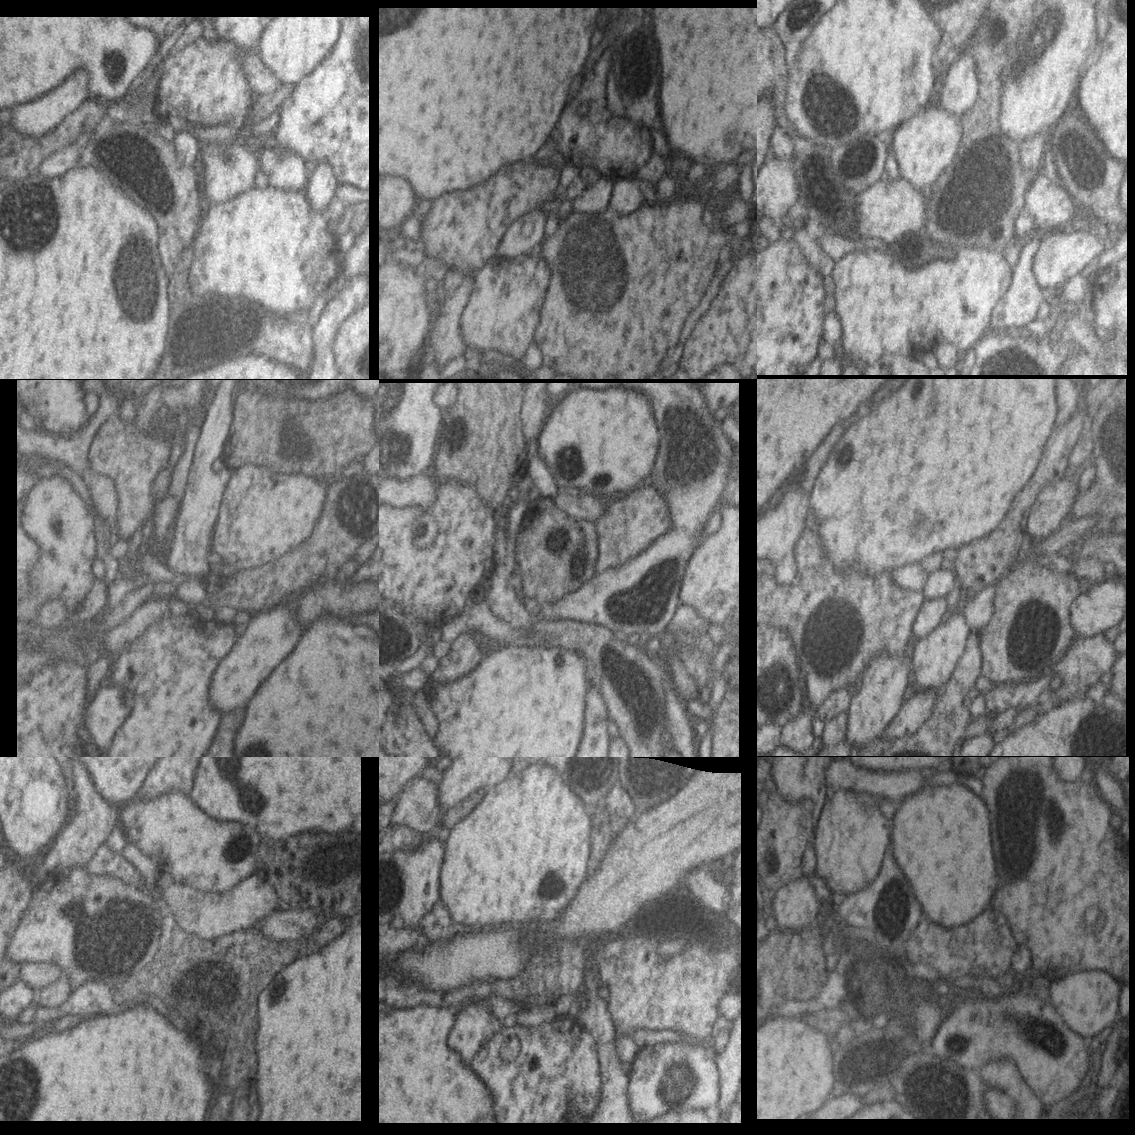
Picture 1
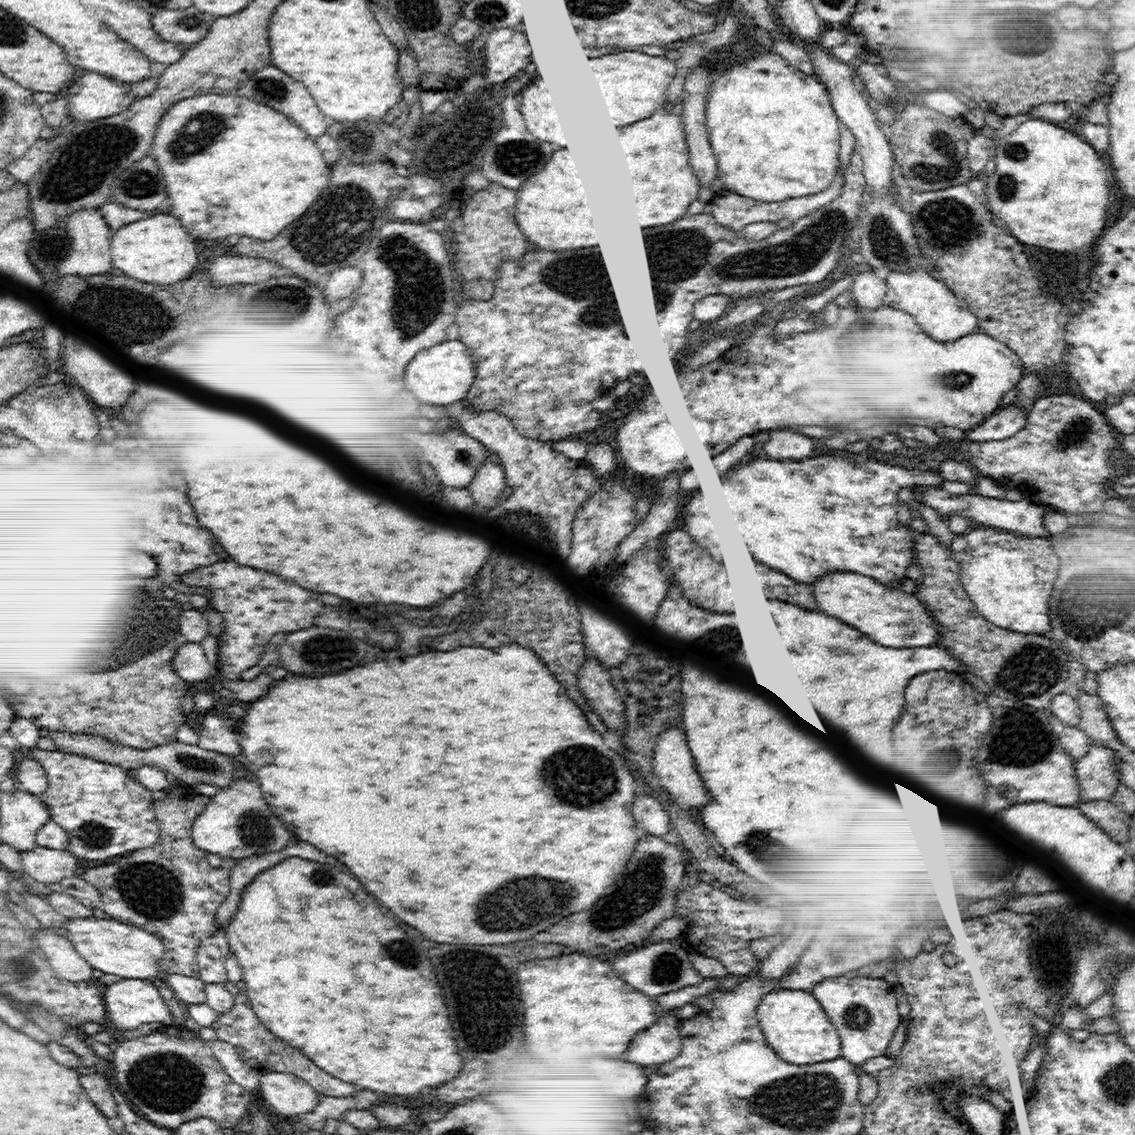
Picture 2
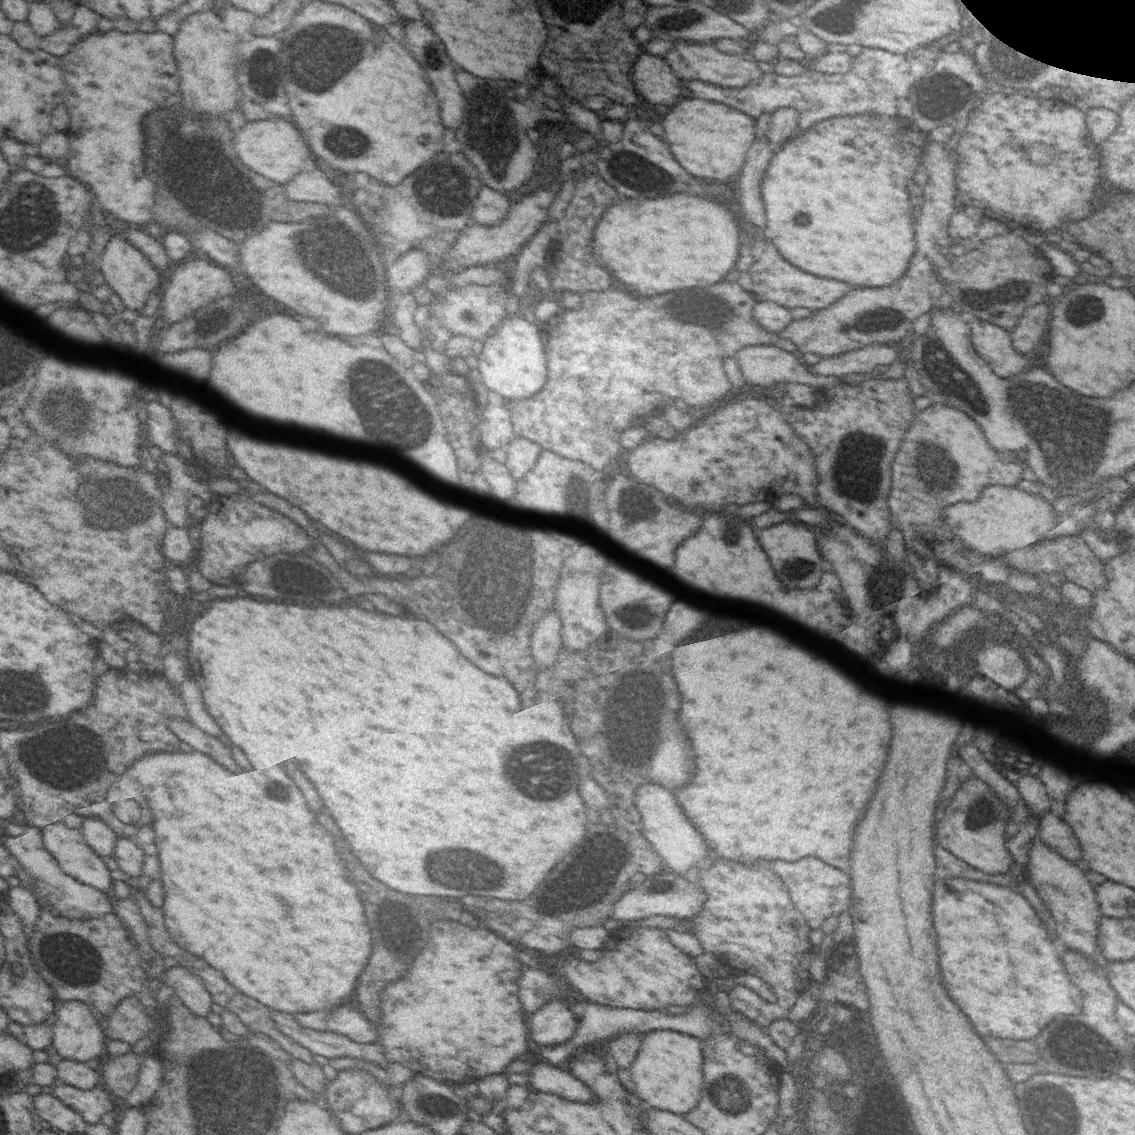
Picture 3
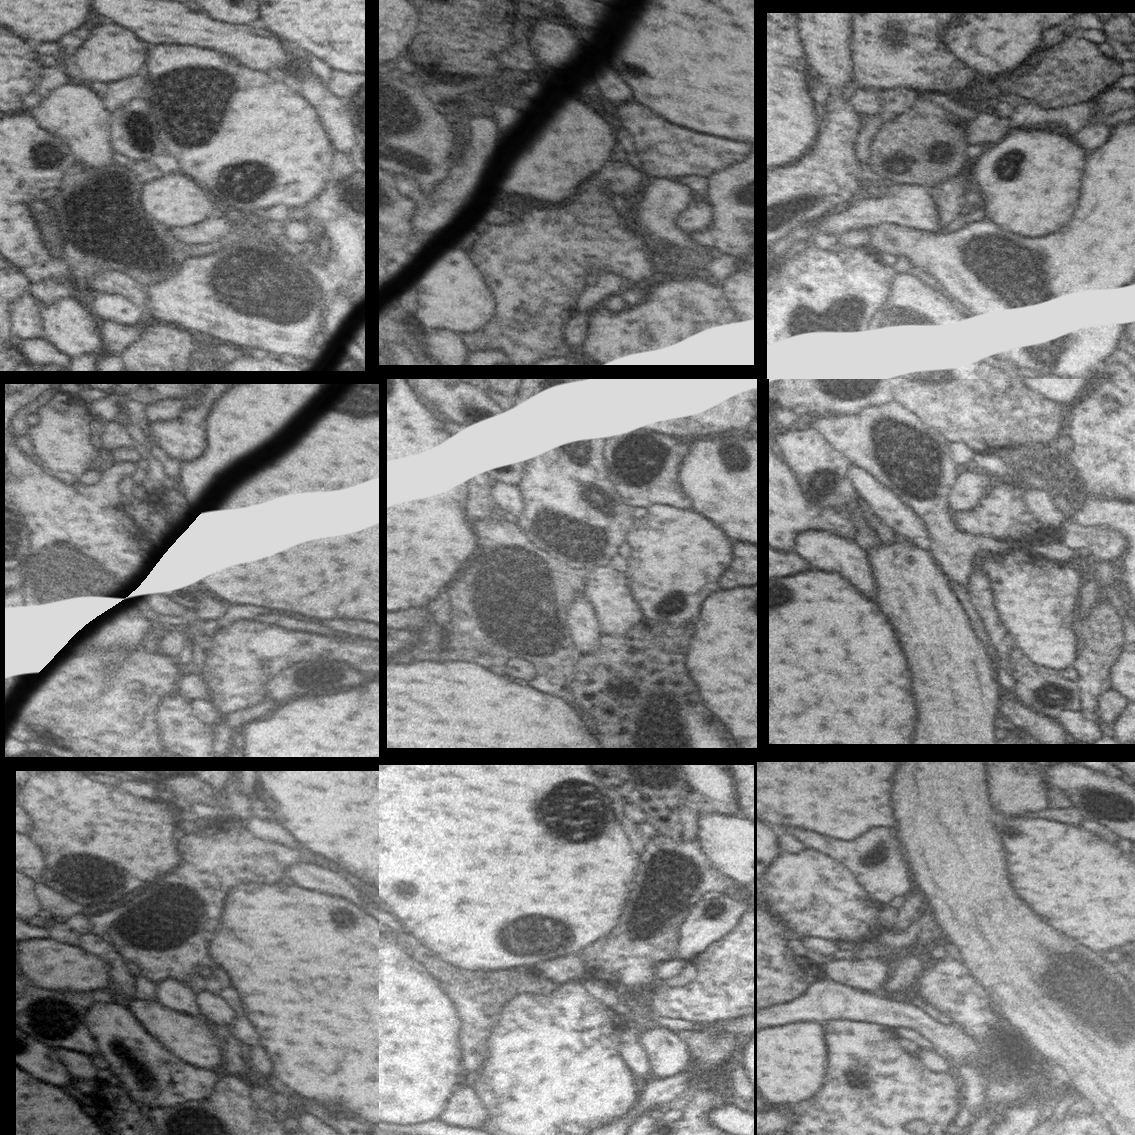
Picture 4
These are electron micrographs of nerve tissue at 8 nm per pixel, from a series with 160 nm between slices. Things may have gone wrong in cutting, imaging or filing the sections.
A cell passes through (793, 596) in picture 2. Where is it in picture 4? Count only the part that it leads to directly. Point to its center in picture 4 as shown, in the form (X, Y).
(752, 565)

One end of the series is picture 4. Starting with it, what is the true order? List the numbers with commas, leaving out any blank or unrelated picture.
4, 3, 1, 2

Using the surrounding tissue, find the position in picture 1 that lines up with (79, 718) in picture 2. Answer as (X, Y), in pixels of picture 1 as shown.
(666, 319)

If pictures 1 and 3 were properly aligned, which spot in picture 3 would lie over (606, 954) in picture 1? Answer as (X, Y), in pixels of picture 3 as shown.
(872, 1036)

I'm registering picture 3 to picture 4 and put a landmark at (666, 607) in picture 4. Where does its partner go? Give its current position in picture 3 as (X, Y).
(637, 605)

